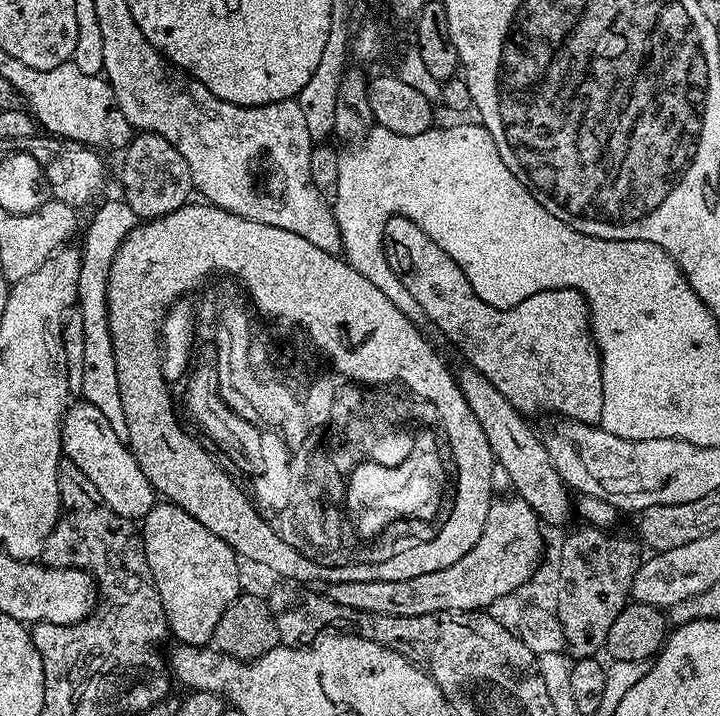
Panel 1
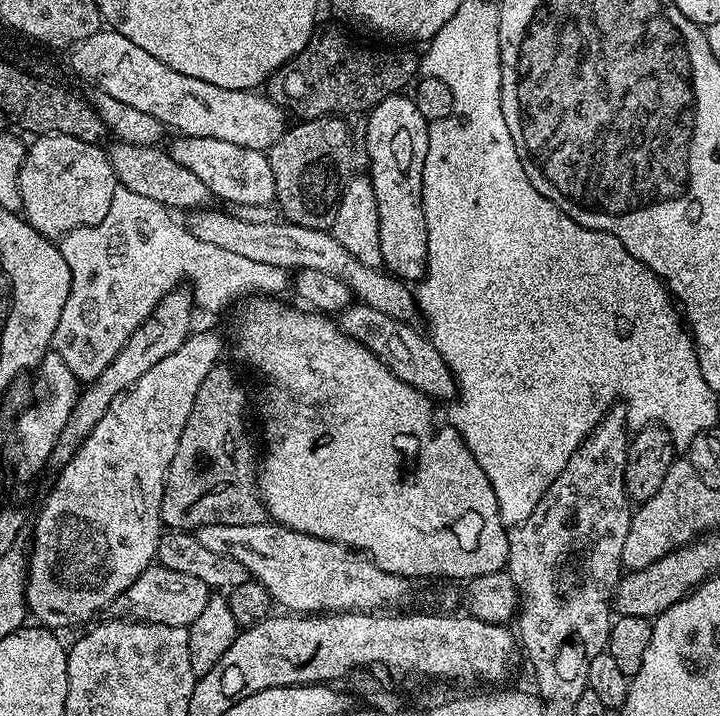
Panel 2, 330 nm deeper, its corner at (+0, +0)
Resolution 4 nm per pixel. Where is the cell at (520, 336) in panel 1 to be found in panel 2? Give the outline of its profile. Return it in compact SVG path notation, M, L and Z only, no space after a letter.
M408 94L387 96L367 113L366 130L367 163L372 163L370 175L374 194L378 198L378 238L382 242L383 267L392 276L404 282L419 281L428 266L428 227L424 217L424 163L428 149L428 130L430 124L418 112L415 99Z

